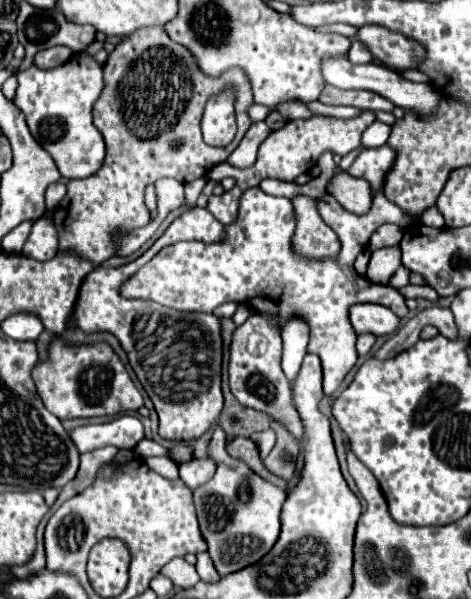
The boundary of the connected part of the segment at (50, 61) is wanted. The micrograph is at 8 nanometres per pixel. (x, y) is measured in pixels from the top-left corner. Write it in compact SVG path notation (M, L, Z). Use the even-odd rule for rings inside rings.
M63 46L47 48L47 50L37 52L35 66L39 66L39 68L53 68L53 66L59 66L59 64L67 62L71 56L73 56L71 48L63 48Z

